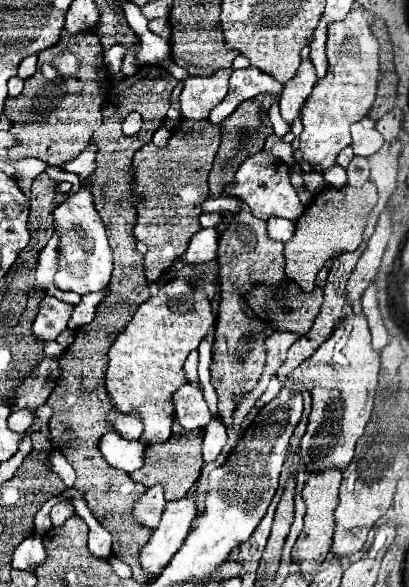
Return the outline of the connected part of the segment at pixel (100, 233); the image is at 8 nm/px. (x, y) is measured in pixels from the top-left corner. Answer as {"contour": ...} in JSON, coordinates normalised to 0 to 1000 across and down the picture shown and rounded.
{"contour":[[[215,247],[181,274],[156,278],[156,288],[196,298],[196,322],[171,332],[147,353],[132,359],[132,380],[137,380],[137,397],[152,404],[147,417],[147,455],[137,465],[137,482],[152,496],[181,496],[181,499],[225,499],[225,496],[254,496],[269,482],[269,465],[274,465],[274,424],[264,417],[259,397],[249,373],[235,359],[225,336],[225,325],[215,319],[215,300],[235,288],[235,247]]]}

